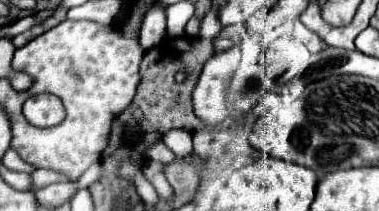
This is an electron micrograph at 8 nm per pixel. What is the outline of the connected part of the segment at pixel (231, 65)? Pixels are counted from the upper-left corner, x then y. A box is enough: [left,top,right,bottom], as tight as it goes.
[192,46,240,126]

